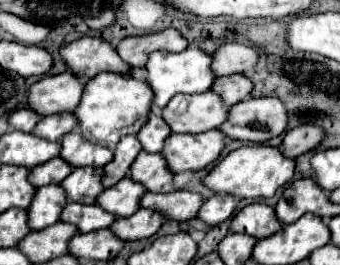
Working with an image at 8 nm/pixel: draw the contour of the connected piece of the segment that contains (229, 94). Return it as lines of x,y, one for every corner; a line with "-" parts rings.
245,75
217,77
211,87
211,91
215,91
217,95
221,95
221,99
225,99
225,105
235,105
243,101
245,97
249,97
251,89
253,89
253,83

